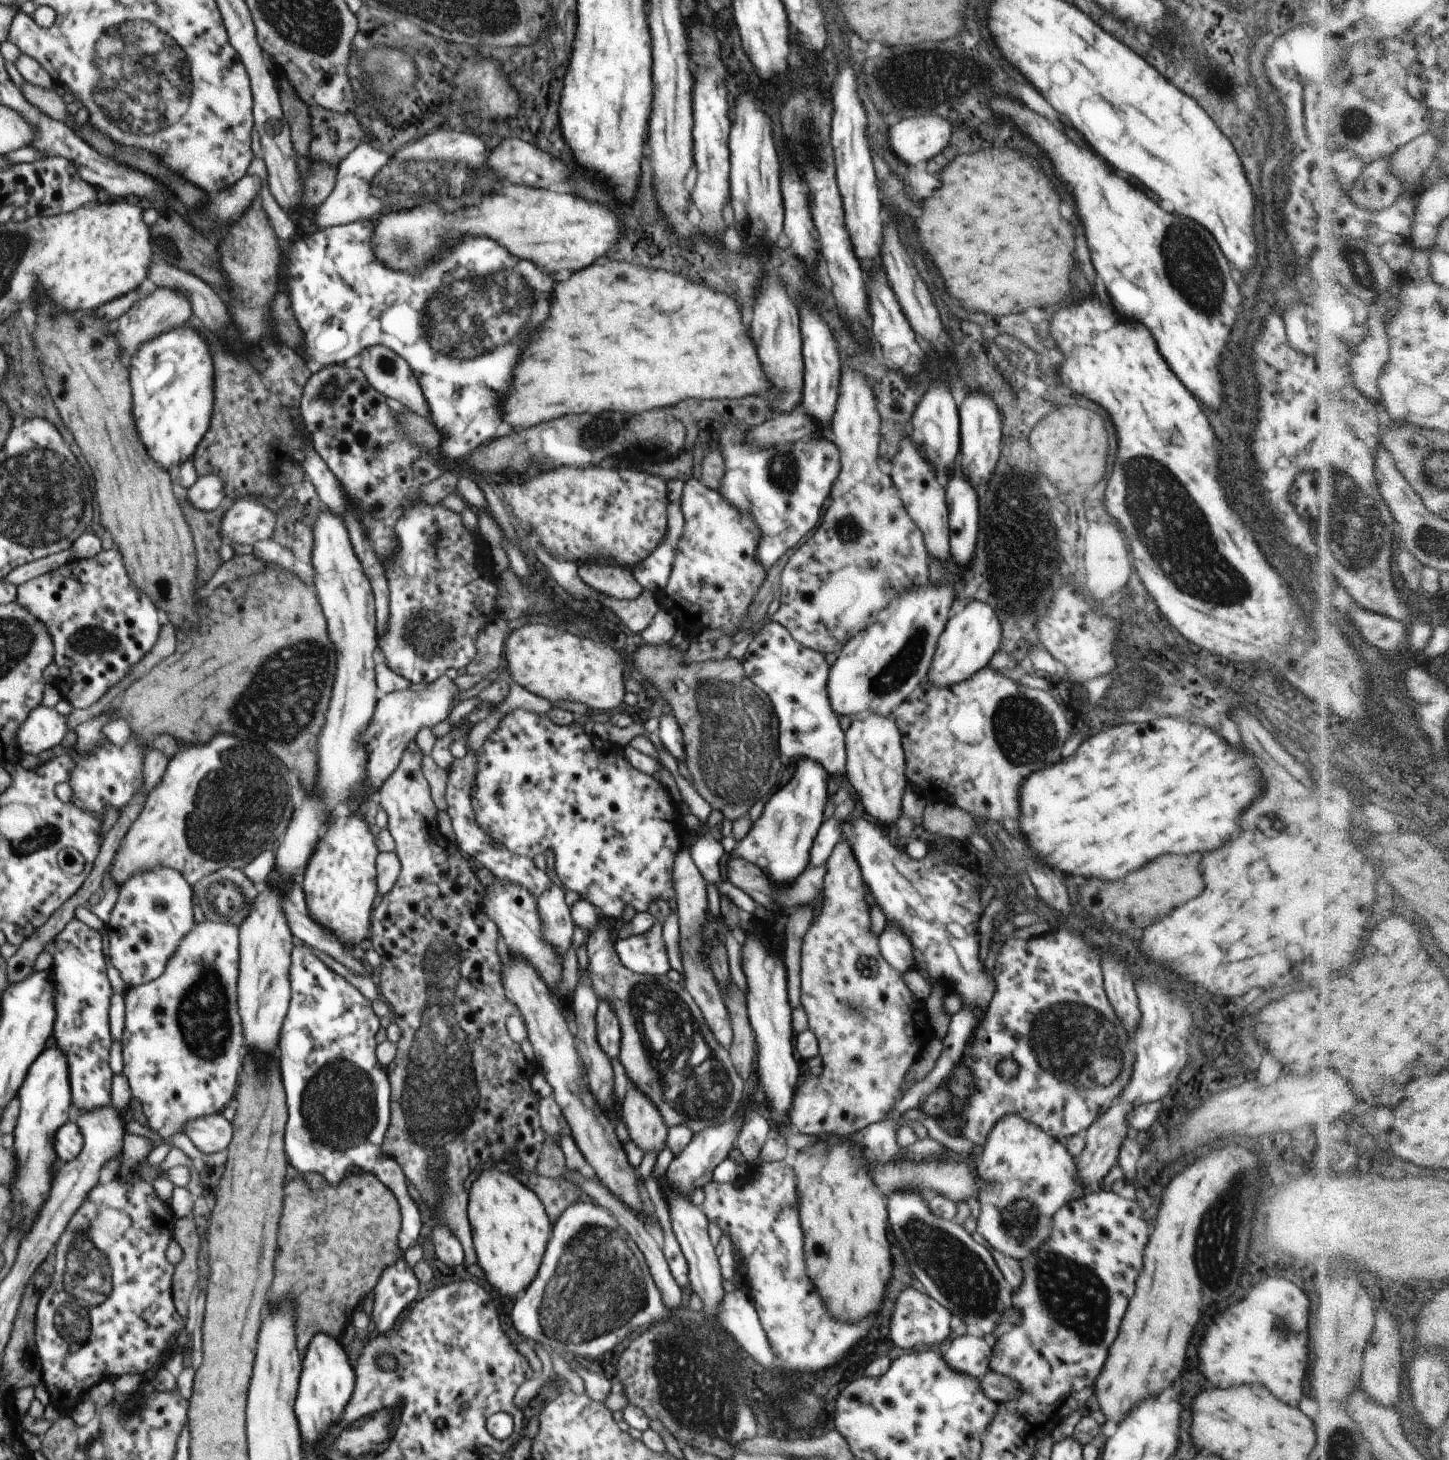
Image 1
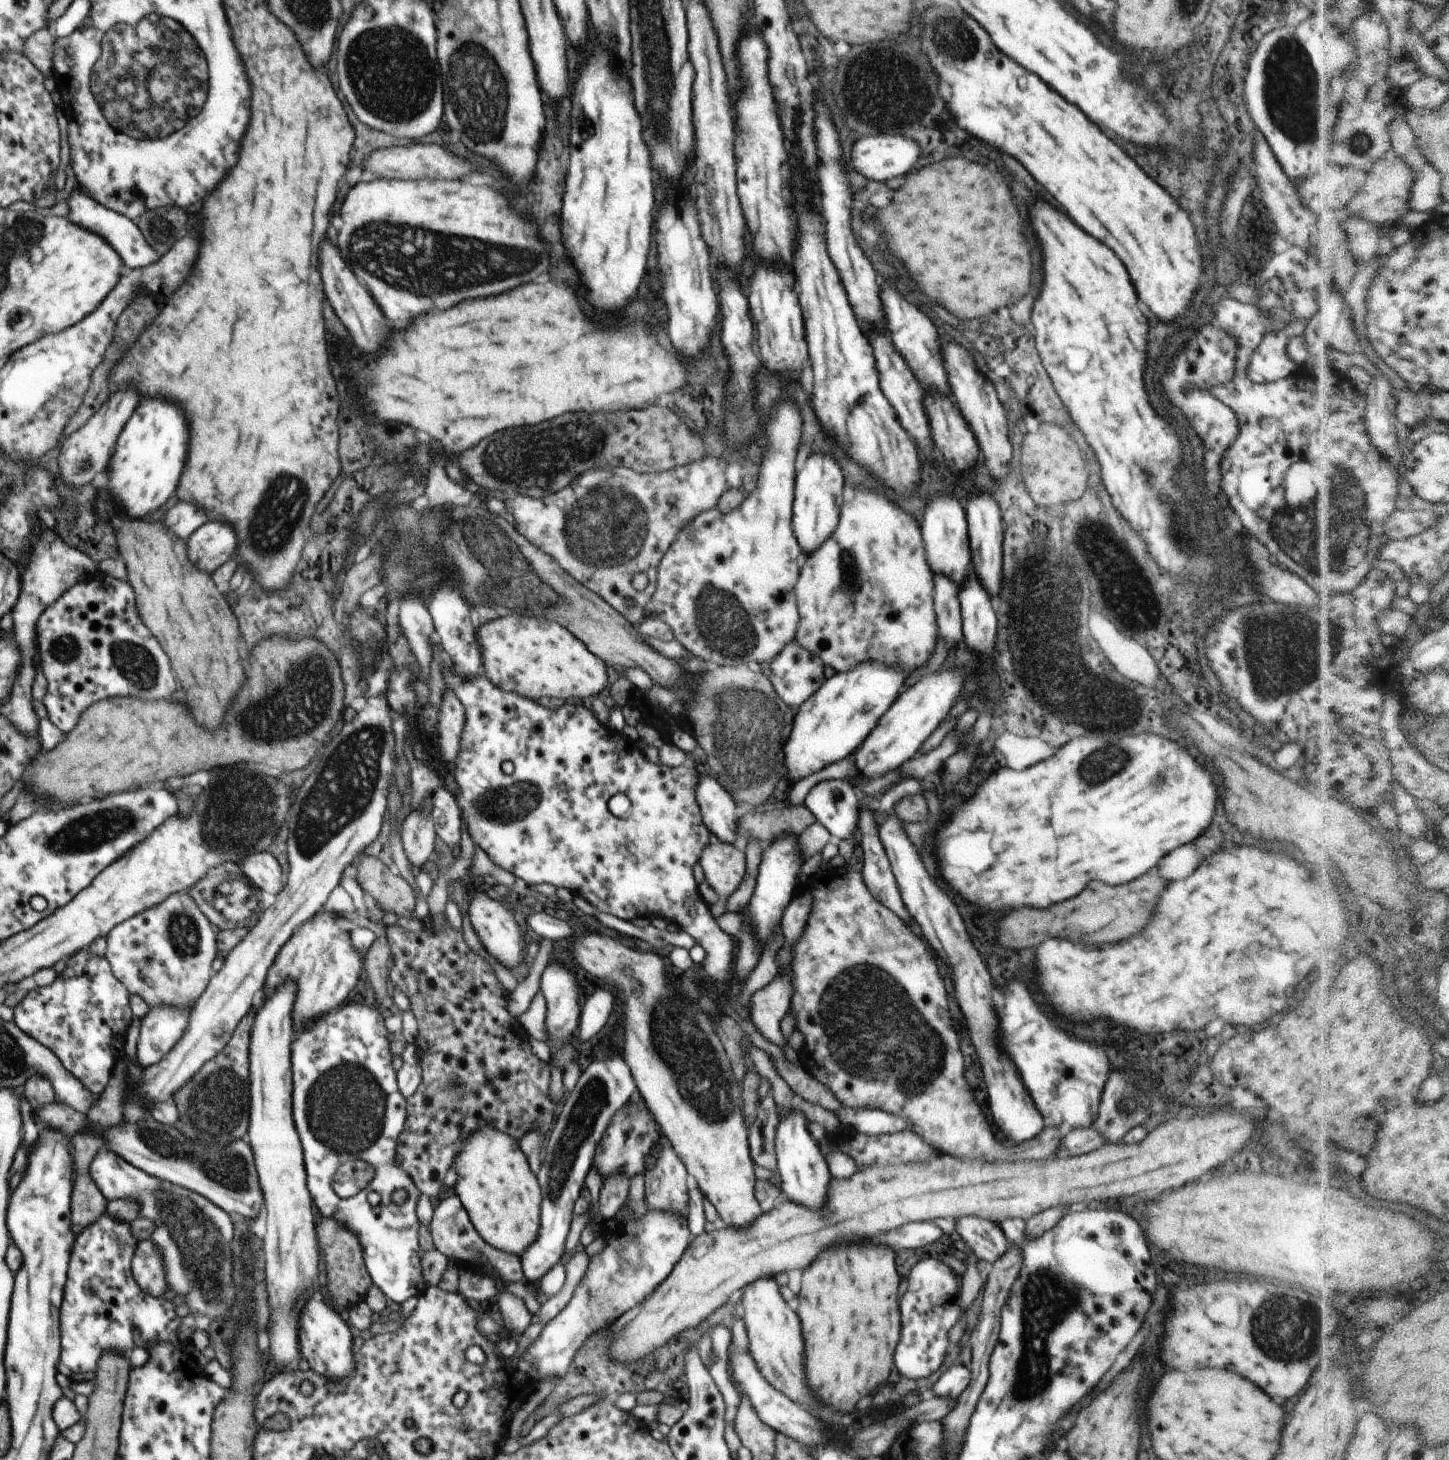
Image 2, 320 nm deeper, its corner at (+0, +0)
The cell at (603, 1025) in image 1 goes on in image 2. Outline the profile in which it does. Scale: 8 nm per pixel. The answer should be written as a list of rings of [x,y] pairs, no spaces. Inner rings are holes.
[[[622,1058],[594,1061],[580,1075],[564,1106],[558,1114],[556,1124],[548,1134],[542,1153],[541,1167],[537,1179],[541,1188],[541,1217],[536,1240],[521,1254],[524,1281],[536,1290],[544,1276],[566,1253],[566,1236],[575,1214],[573,1208],[584,1186],[584,1178],[593,1167],[597,1144],[604,1136],[610,1121],[634,1094],[637,1084],[630,1067]]]

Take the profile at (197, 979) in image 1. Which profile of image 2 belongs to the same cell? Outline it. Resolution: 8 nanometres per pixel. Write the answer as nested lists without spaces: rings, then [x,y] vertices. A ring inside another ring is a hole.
[[[150,1007],[149,1012],[141,1018],[141,1027],[137,1040],[137,1062],[145,1069],[158,1064],[174,1048],[174,1045],[182,1038],[190,1009],[181,1007]]]

